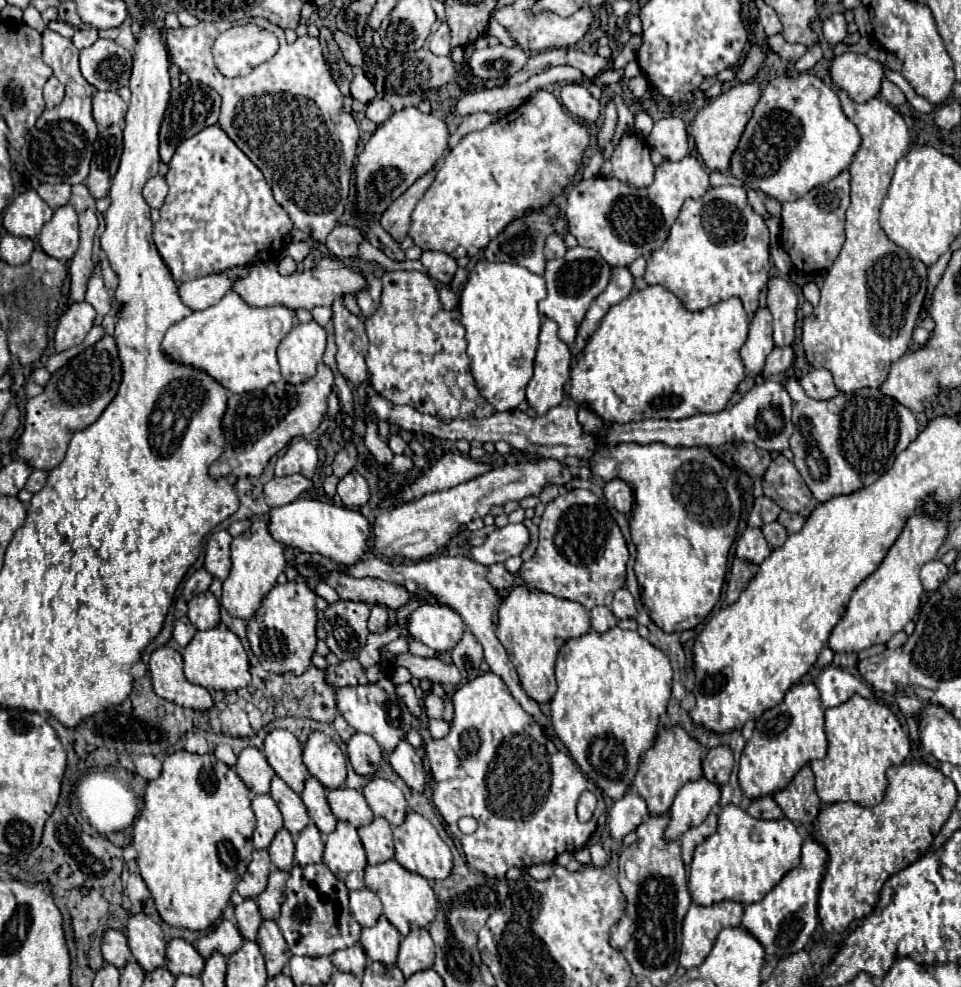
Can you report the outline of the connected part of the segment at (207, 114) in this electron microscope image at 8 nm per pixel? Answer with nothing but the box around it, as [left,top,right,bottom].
[159,85,221,163]

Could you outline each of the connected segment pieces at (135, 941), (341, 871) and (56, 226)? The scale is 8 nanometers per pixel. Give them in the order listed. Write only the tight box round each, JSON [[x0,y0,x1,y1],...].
[[127,913,165,969],[323,821,367,889],[39,205,79,261]]

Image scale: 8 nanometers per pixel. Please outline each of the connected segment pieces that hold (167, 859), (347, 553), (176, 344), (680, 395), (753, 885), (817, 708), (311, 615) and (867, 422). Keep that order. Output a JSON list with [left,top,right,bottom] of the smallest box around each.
[[133,751,255,931],[269,499,371,567],[161,293,295,393],[565,285,749,423],[689,805,803,907],[739,683,827,797],[247,581,317,673],[785,377,917,503]]

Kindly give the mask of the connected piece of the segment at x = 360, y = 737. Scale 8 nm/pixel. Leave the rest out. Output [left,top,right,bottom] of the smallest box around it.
[347,733,383,775]

